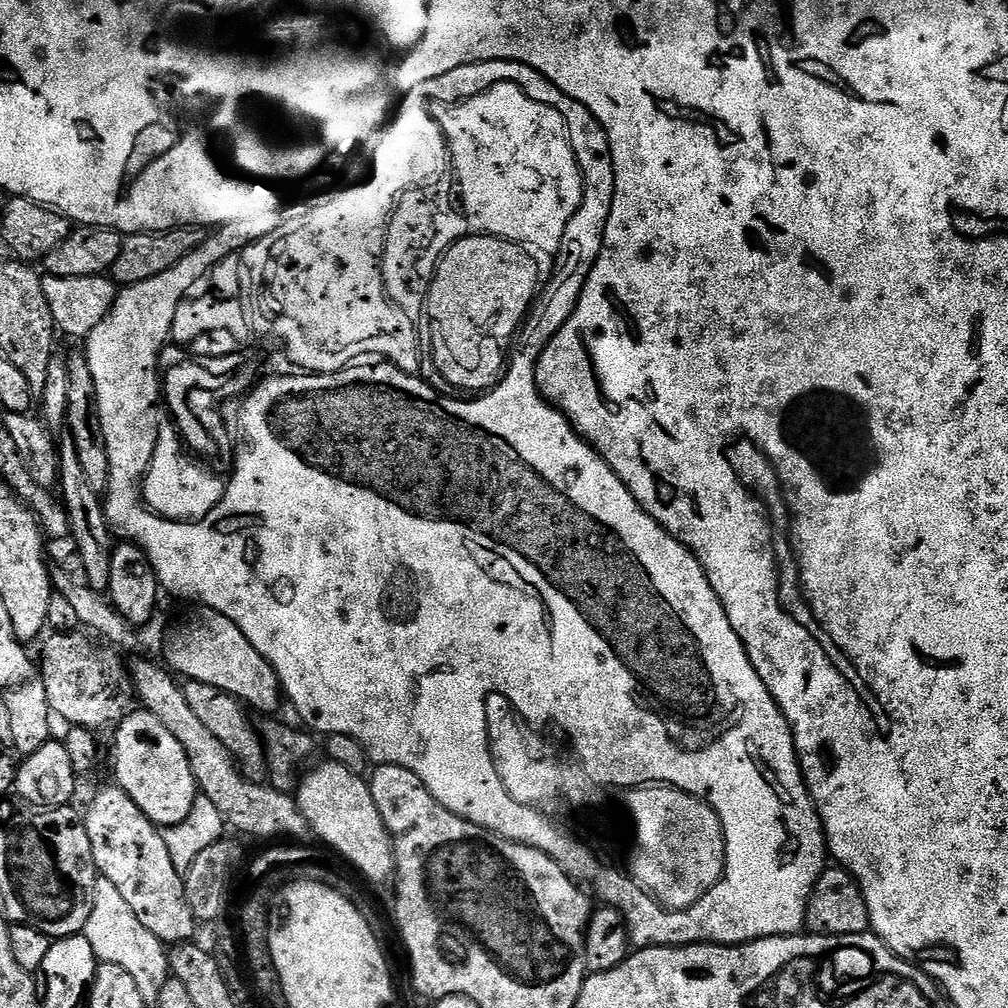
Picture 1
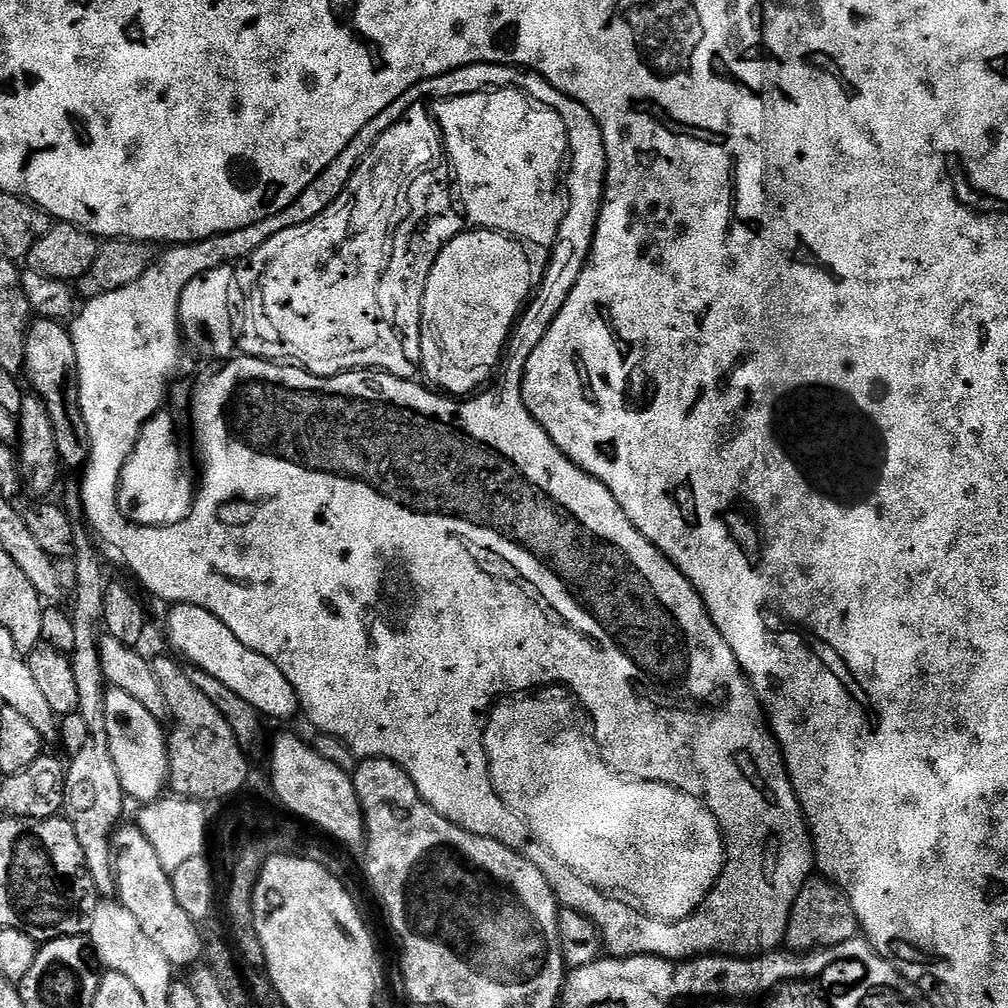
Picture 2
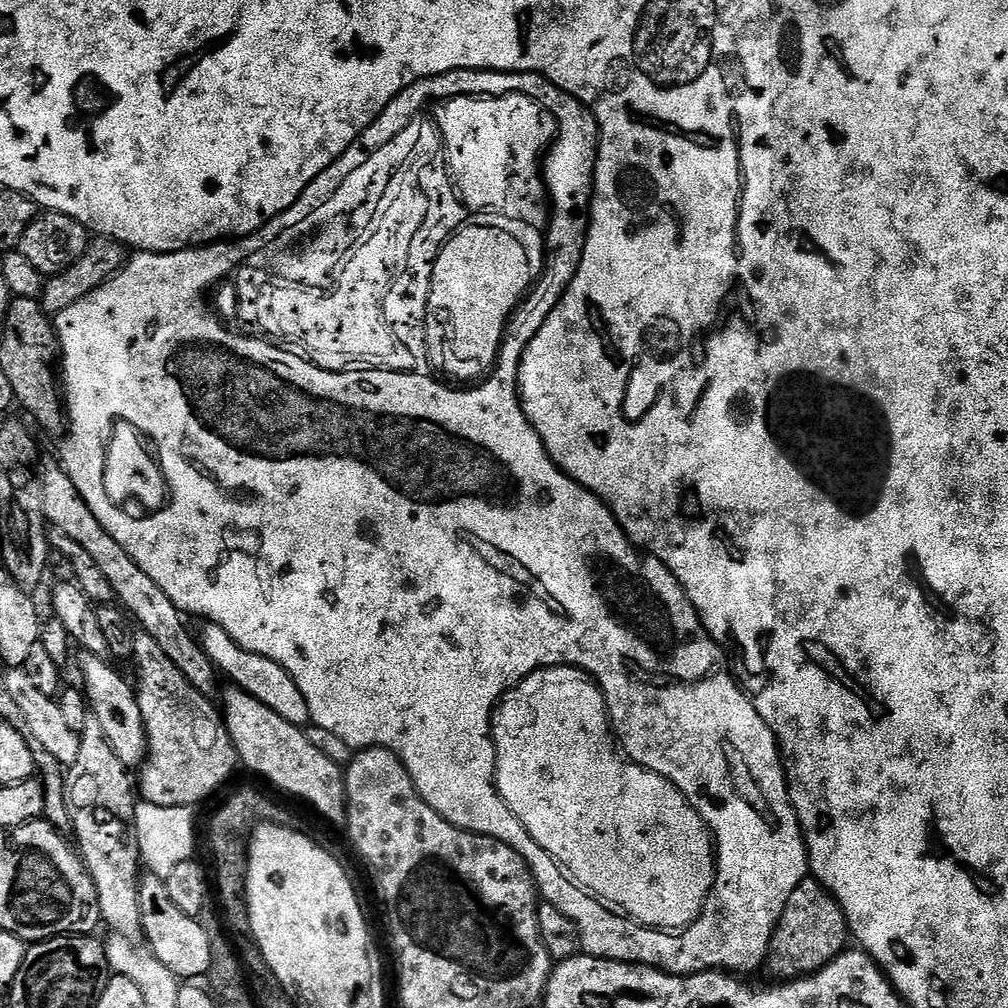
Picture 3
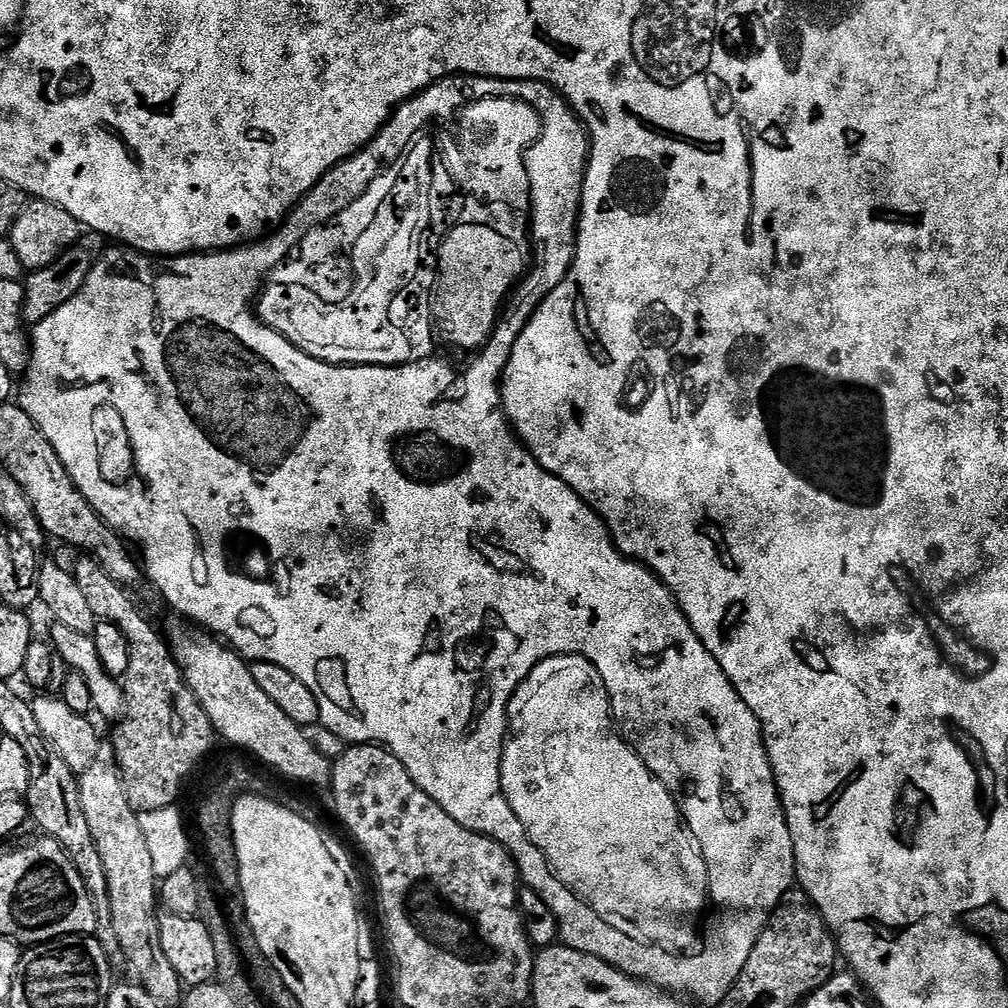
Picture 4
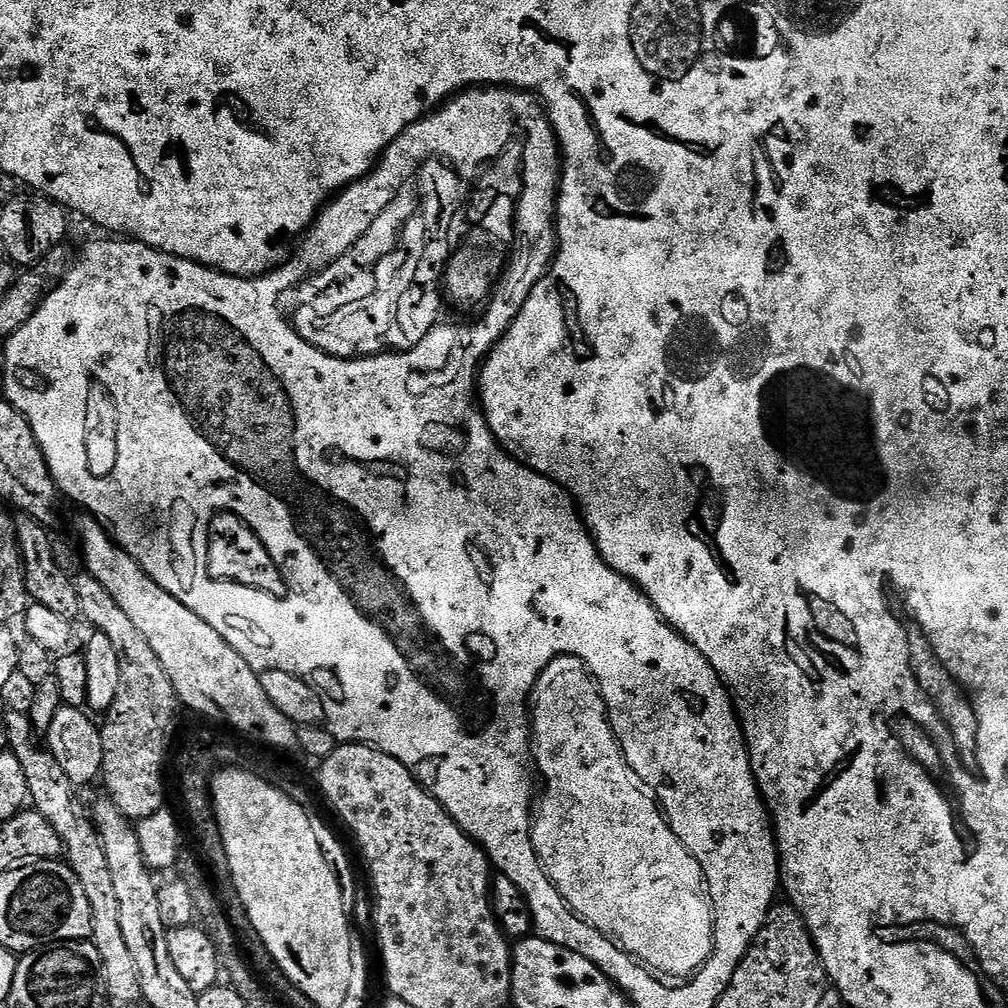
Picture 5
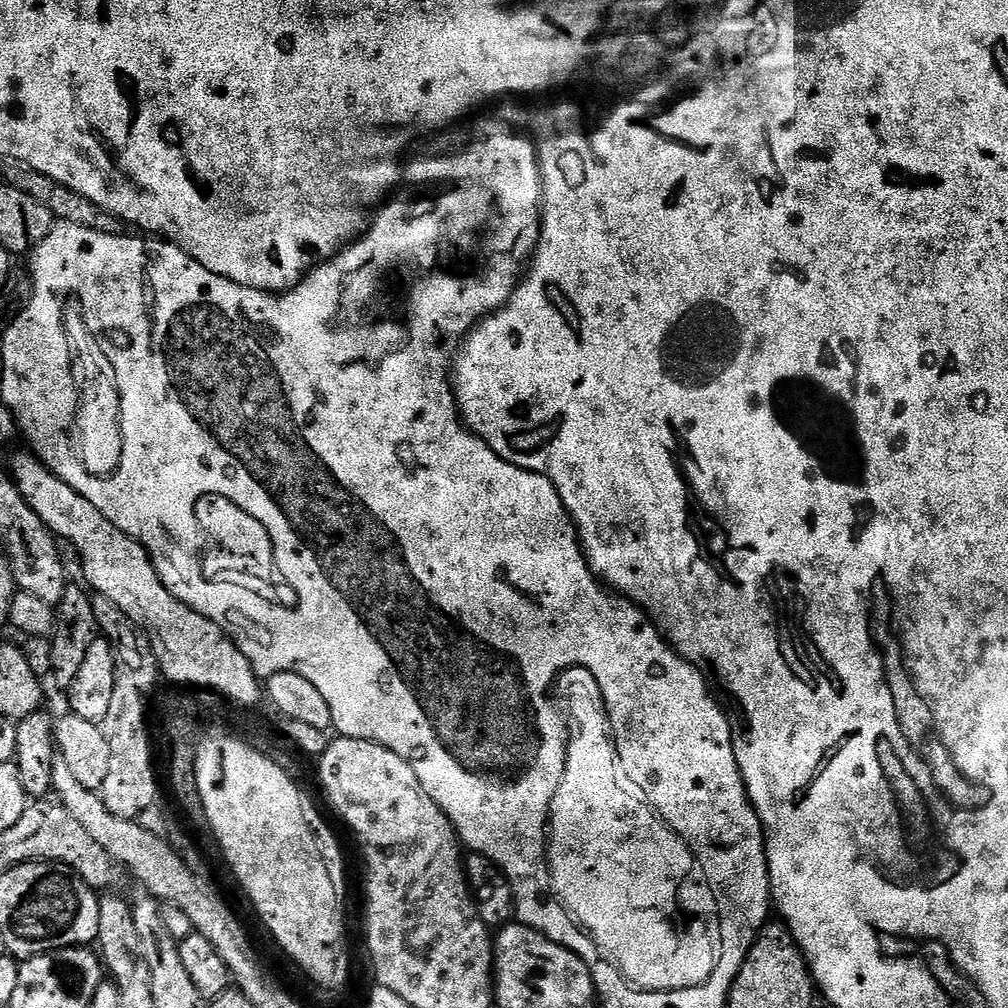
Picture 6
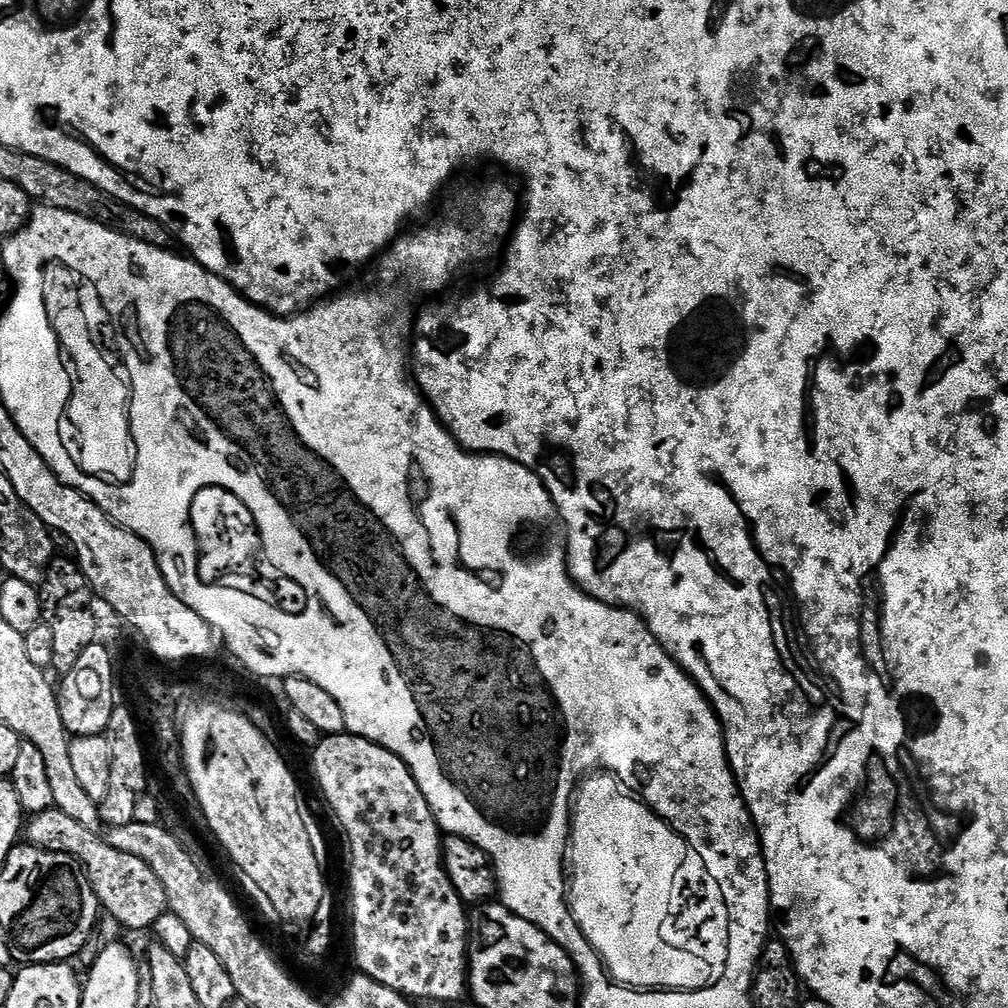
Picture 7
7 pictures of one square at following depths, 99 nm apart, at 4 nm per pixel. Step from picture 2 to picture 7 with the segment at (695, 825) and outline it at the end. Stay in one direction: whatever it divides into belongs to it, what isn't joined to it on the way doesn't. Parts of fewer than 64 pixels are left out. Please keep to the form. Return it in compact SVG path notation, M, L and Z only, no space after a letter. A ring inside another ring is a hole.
M592 774L577 787L572 805L572 827L568 834L568 855L565 864L561 867L561 904L564 904L564 912L568 912L568 920L576 924L576 932L580 932L580 940L592 948L592 956L596 956L596 964L600 964L600 972L604 972L604 980L608 980L608 988L620 988L620 992L632 992L632 996L700 996L700 992L712 992L712 988L720 988L724 984L724 976L728 976L728 960L732 960L732 908L728 908L728 896L724 900L678 900L680 890L686 890L686 872L684 872L684 884L682 884L682 872L680 862L684 860L684 847L679 832L673 831L654 809L649 808L639 796L629 792L627 786L617 776L611 774Z

